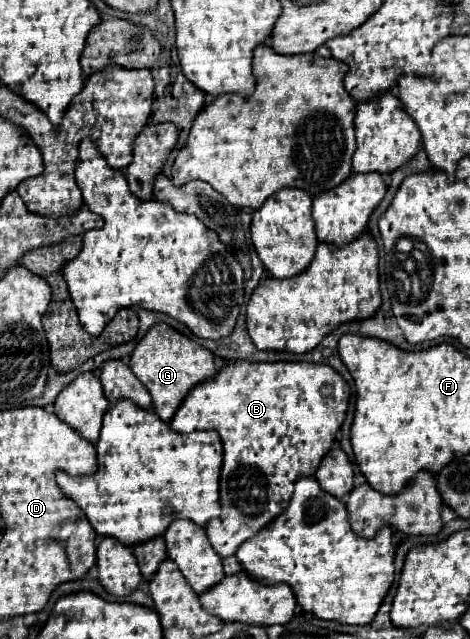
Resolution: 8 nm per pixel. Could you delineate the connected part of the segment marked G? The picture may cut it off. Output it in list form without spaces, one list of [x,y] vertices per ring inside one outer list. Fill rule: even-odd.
[[[156,323],[136,343],[136,347],[130,355],[130,369],[152,395],[152,407],[162,421],[172,419],[172,415],[178,409],[178,405],[182,403],[182,399],[196,383],[212,379],[216,373],[214,355],[206,347],[202,347],[194,339],[188,339],[186,335],[178,333],[176,329],[172,329],[166,323]]]

